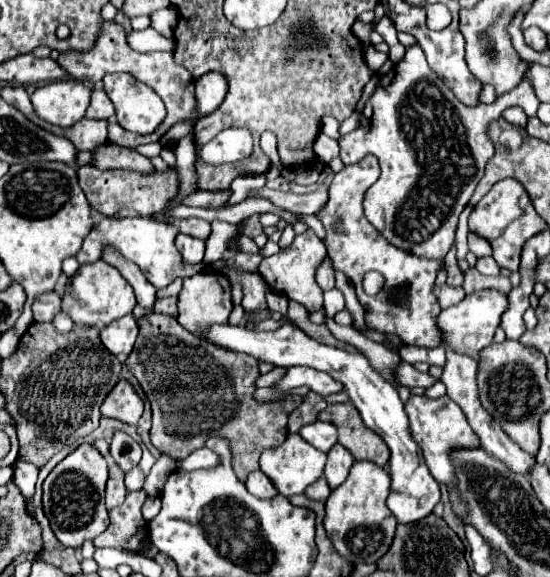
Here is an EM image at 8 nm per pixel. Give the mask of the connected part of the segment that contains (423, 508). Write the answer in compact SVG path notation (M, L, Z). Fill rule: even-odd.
M267 291L267 301L269 301L269 309L279 311L285 319L285 323L277 331L259 333L259 331L249 331L243 325L213 325L213 329L209 329L209 333L201 337L225 349L235 349L237 353L249 353L259 361L269 361L275 367L303 365L303 367L313 367L317 371L329 373L335 381L343 385L343 391L349 395L351 403L361 413L363 423L369 429L373 429L381 439L385 439L387 447L391 449L389 473L393 481L391 481L391 495L387 497L387 505L391 513L403 525L421 521L423 517L431 515L433 507L441 501L439 483L433 479L429 469L425 469L421 449L417 449L417 445L413 445L413 439L409 437L409 421L397 389L369 365L363 353L349 353L345 349L319 343L317 339L303 333L299 327L293 327L287 319L287 297L283 293Z

